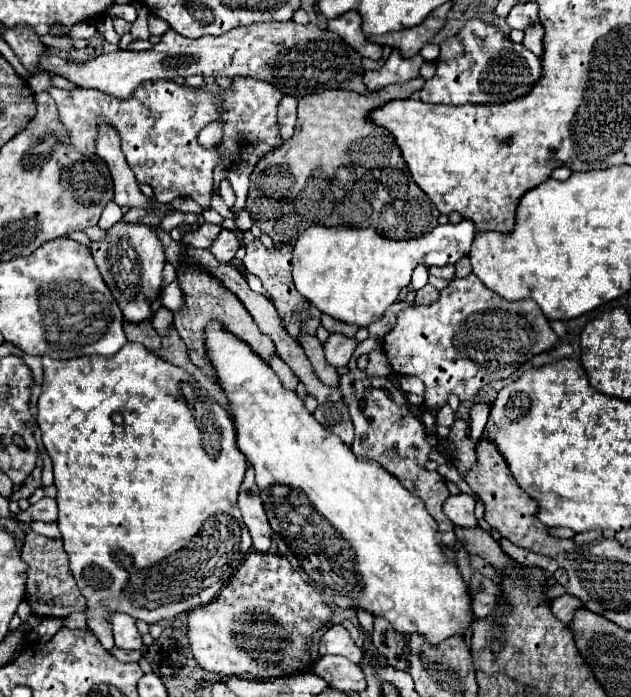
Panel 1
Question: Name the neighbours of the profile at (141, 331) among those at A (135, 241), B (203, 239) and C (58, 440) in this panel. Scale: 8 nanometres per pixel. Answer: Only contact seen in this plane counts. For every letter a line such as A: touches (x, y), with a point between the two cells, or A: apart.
A: touches (136, 322)
B: apart
C: touches (143, 345)

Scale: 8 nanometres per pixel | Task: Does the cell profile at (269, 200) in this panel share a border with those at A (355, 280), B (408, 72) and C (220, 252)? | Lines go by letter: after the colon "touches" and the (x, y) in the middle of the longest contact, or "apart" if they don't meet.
A: touches (363, 227)
B: touches (396, 83)
C: apart

